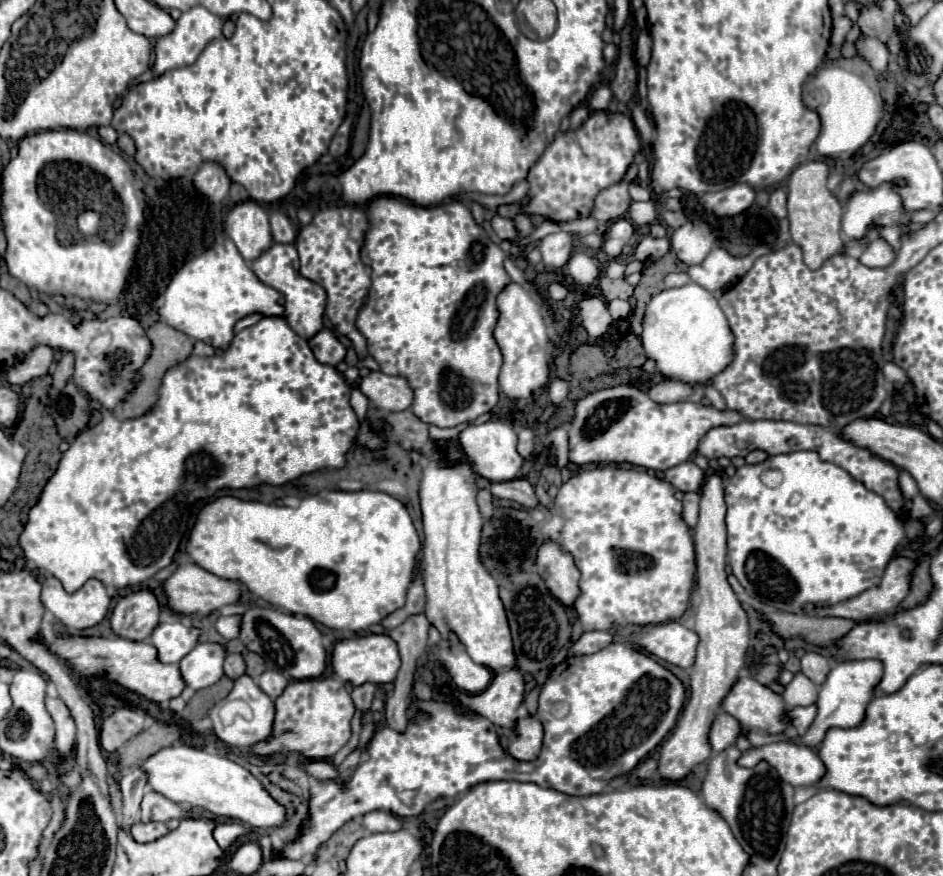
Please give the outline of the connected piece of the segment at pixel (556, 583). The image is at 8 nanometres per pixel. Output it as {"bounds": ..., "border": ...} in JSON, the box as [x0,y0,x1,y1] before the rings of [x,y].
{"bounds":[536,541,580,605],"border":[[[548,541],[546,545],[542,545],[542,549],[538,549],[536,571],[544,579],[550,593],[558,601],[562,601],[562,605],[574,605],[580,595],[580,573],[568,553],[564,553],[556,543]]]}

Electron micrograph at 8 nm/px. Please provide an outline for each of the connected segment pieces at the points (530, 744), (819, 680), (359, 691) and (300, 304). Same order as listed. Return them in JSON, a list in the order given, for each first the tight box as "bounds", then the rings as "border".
[{"bounds":[508,715,544,761],"border":[[[532,715],[520,717],[510,737],[508,753],[518,761],[534,761],[540,755],[542,735],[544,735],[542,723],[536,717]]]},{"bounds":[800,653,830,685],"border":[[[806,653],[806,655],[800,659],[800,663],[802,663],[802,673],[804,673],[812,683],[816,683],[816,685],[822,685],[822,683],[824,683],[824,679],[826,679],[826,675],[828,675],[828,671],[830,671],[830,663],[828,663],[826,657],[822,657],[822,655],[818,655],[818,653]]]},{"bounds":[352,683,376,711],"border":[[[374,683],[356,685],[356,687],[352,689],[352,701],[354,701],[354,705],[356,705],[360,711],[370,709],[370,703],[372,703],[372,699],[374,699],[374,691],[376,691],[376,685],[374,685]]]},{"bounds":[250,243,326,339],"border":[[[274,243],[266,253],[262,253],[258,259],[250,263],[252,271],[260,281],[266,285],[274,287],[284,295],[284,301],[288,305],[288,317],[286,323],[294,333],[298,333],[302,339],[312,339],[316,333],[324,329],[324,307],[326,307],[326,291],[300,275],[298,271],[298,251],[294,245],[284,245],[284,243]]]}]

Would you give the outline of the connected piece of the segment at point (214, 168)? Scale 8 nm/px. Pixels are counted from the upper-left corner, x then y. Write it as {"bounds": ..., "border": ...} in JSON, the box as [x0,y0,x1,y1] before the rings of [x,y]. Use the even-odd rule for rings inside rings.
{"bounds":[192,161,230,203],"border":[[[208,161],[192,177],[192,185],[196,187],[196,191],[206,195],[212,203],[222,203],[228,197],[230,179],[226,177],[226,171],[218,163]]]}

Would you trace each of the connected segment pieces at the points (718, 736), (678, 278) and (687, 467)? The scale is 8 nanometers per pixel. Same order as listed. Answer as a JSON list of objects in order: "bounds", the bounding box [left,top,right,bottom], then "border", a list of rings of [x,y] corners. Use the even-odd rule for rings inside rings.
[{"bounds":[710,711,742,751],"border":[[[720,711],[714,719],[712,731],[710,731],[710,743],[714,751],[722,751],[736,743],[738,735],[742,735],[742,725],[738,719],[728,715],[726,711]]]},{"bounds":[664,273,690,287],"border":[[[670,273],[670,275],[664,277],[664,285],[666,287],[682,287],[686,283],[690,283],[688,273]]]},{"bounds":[664,461,704,491],"border":[[[684,461],[676,467],[670,467],[664,477],[678,489],[678,491],[700,491],[704,483],[704,471],[694,463],[694,461]]]}]

